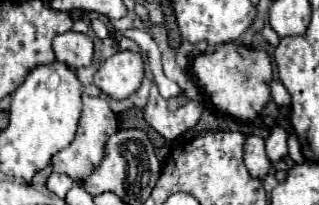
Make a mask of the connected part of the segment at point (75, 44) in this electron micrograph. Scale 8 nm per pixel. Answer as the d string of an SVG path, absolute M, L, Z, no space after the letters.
M66 31L62 35L56 35L52 41L52 49L56 53L56 61L66 63L70 69L88 67L94 55L92 39L76 31Z

